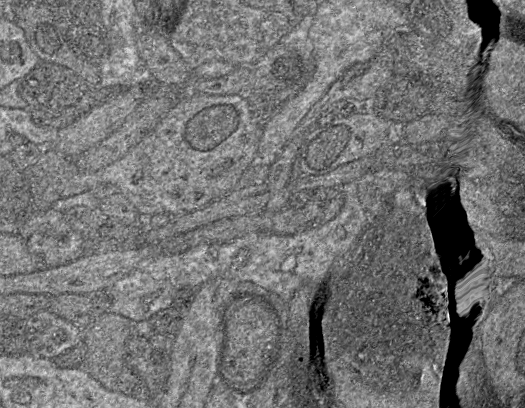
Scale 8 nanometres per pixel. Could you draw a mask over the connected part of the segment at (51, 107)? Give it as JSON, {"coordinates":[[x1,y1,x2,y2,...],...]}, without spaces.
{"coordinates":[[40,61,21,79,21,95,28,103,28,111,39,126,58,130,74,123,92,108,115,98,125,88,106,88,93,85,64,66]]}

